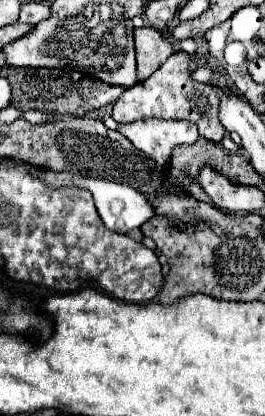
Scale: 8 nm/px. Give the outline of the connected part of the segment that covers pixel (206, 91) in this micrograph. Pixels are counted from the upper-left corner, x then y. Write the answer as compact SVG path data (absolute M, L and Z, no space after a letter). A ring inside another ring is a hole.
M186 52L172 54L150 78L134 84L132 88L126 88L126 92L120 96L120 100L114 104L112 118L120 124L130 124L140 118L160 118L160 120L190 120L198 126L198 132L202 138L222 142L226 128L222 126L218 114L220 114L220 102L222 102L222 90L214 84L200 84L192 78L190 70L192 56Z

